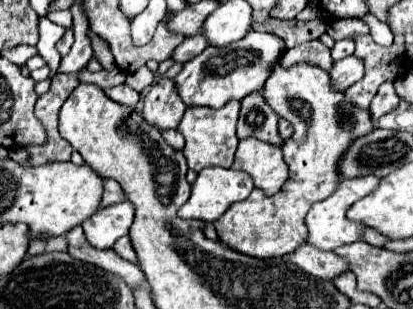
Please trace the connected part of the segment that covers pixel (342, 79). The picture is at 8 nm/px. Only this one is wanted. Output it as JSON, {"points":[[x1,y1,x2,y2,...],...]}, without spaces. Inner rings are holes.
{"points":[[349,55,349,57,333,63,331,79,339,91,345,91,353,83,357,83,359,79,363,79,363,75,365,75,365,65,355,55]]}

